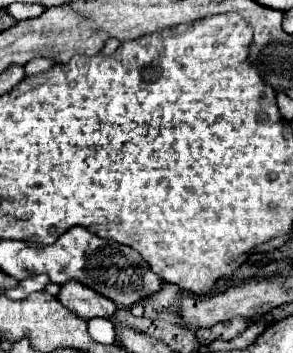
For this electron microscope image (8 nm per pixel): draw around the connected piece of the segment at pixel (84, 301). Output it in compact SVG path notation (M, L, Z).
M72 279L70 283L64 283L56 299L86 321L94 317L112 317L116 313L116 305L110 303L110 299L106 299L104 295L98 295L90 287L84 287L76 279Z

